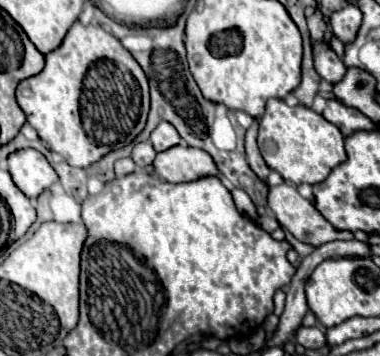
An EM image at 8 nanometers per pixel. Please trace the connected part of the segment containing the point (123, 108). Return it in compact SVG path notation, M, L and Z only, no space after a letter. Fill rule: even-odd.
M75 21L63 43L45 55L43 71L17 85L17 103L31 127L53 151L73 167L89 167L101 159L103 153L125 147L143 131L149 113L149 85L143 69L115 35L107 33L101 25L83 25L81 21Z

